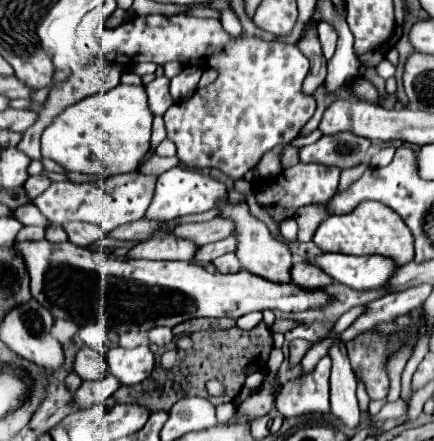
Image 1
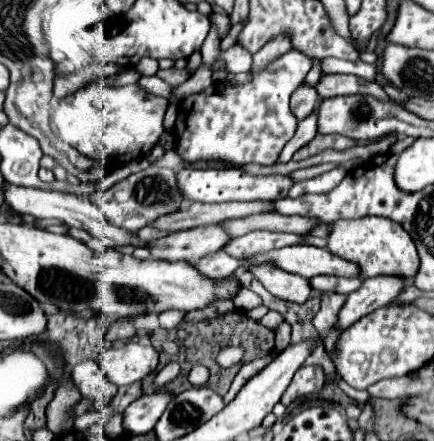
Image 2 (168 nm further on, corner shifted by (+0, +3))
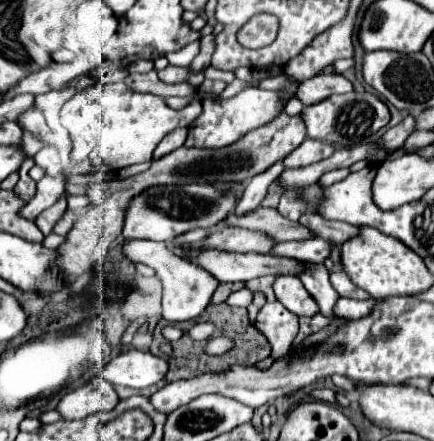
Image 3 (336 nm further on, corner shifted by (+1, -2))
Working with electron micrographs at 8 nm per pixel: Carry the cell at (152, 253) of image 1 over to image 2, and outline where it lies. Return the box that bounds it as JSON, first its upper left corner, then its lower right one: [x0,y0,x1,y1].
[150,225,230,261]

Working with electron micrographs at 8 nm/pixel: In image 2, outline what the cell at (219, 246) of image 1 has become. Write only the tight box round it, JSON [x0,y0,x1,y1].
[224,231,304,261]

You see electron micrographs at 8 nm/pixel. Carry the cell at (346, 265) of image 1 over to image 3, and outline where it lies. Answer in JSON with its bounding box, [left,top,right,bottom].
[183,250,307,282]

